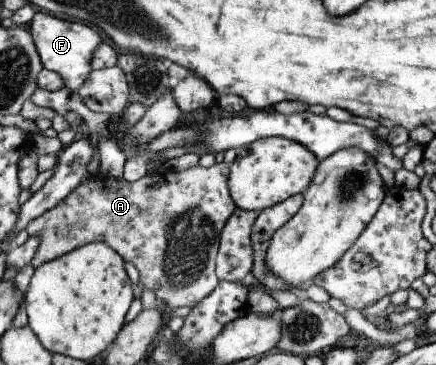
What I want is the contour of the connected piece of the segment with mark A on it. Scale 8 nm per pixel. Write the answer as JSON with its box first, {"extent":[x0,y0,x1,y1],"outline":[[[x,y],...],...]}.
{"extent":[25,163,235,311],"outline":[[[214,163],[209,167],[202,167],[199,165],[183,169],[176,172],[174,175],[164,170],[158,170],[154,172],[147,172],[142,178],[135,180],[134,182],[126,182],[124,179],[115,179],[113,177],[105,177],[101,174],[89,177],[86,180],[82,180],[78,183],[60,202],[56,203],[51,209],[39,214],[36,218],[30,220],[25,226],[25,230],[28,236],[37,236],[39,238],[39,245],[36,252],[32,257],[30,264],[35,268],[39,267],[42,263],[48,262],[53,258],[59,257],[64,253],[70,252],[79,246],[103,242],[107,244],[114,252],[118,253],[118,256],[122,257],[122,260],[129,260],[135,266],[139,272],[139,283],[142,287],[148,288],[152,294],[157,298],[159,305],[165,308],[166,311],[178,308],[180,306],[186,306],[190,308],[194,306],[199,300],[202,300],[207,294],[212,292],[212,289],[216,286],[217,276],[215,275],[215,256],[217,255],[217,248],[219,245],[219,236],[226,222],[226,219],[232,214],[235,209],[235,204],[230,198],[229,190],[227,187],[227,174],[229,164]]]}

